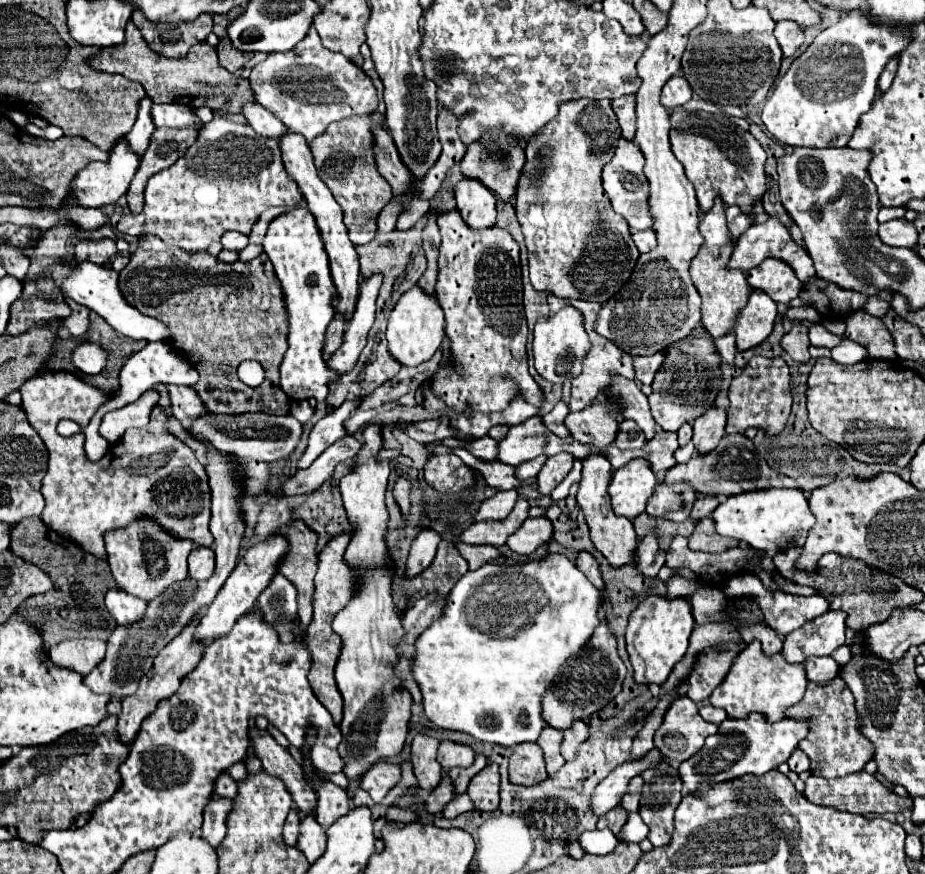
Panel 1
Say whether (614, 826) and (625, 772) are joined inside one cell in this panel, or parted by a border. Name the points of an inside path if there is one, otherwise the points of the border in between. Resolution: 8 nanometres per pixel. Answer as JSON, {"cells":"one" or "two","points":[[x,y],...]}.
{"cells":"two","points":[[598,817],[605,815],[607,812],[609,812],[609,810],[612,810],[613,808],[616,808],[618,805],[620,805]]}

